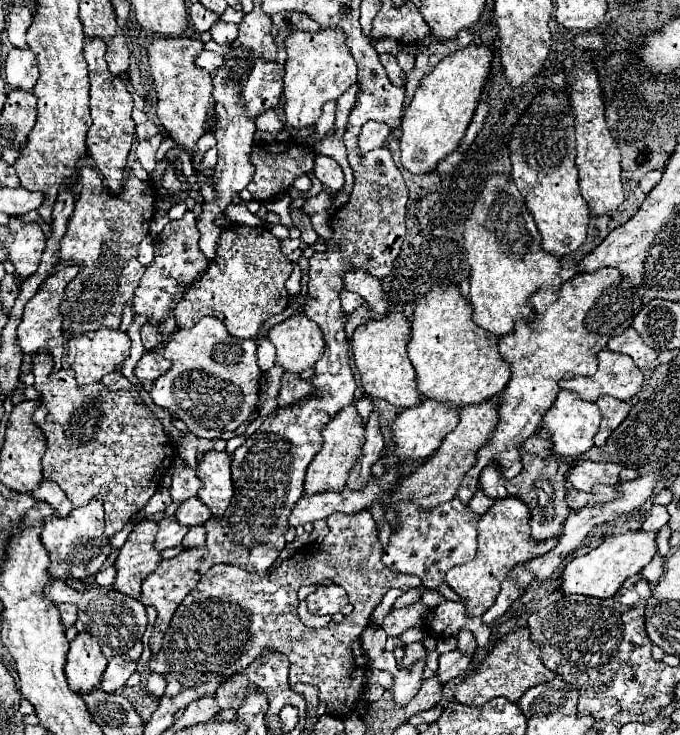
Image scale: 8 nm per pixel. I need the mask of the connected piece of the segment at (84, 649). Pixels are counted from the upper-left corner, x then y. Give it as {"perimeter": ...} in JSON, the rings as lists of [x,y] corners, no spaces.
{"perimeter":[[[86,631],[78,633],[76,639],[70,641],[70,651],[64,665],[70,689],[76,693],[88,693],[98,687],[106,663],[108,659],[102,655],[102,649],[96,639]]]}

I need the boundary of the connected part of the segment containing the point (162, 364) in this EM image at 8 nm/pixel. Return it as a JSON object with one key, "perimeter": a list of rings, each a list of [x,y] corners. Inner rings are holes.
{"perimeter":[[[150,351],[150,353],[142,355],[142,359],[138,361],[134,373],[136,373],[136,377],[142,379],[142,381],[146,381],[146,379],[156,381],[162,373],[166,373],[168,367],[170,367],[170,361],[164,359],[162,353],[158,353],[158,351]]]}

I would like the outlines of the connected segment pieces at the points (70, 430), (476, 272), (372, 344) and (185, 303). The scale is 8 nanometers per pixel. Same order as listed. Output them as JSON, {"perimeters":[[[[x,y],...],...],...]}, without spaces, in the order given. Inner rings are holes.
{"perimeters":[[[[39,351],[32,358],[32,373],[35,377],[34,388],[42,393],[40,407],[34,413],[34,423],[46,433],[46,453],[42,457],[42,473],[46,479],[52,479],[60,485],[66,497],[74,507],[86,505],[92,497],[100,497],[104,501],[104,519],[106,519],[106,537],[114,537],[124,523],[132,517],[132,513],[140,511],[150,497],[158,491],[162,477],[170,469],[176,451],[170,437],[164,431],[160,419],[142,403],[134,391],[116,391],[104,389],[104,383],[92,385],[76,385],[72,369],[60,369],[53,373],[54,366],[51,355]]],[[[492,173],[490,187],[486,185],[476,205],[464,225],[464,247],[470,263],[470,301],[474,305],[474,323],[490,333],[504,337],[514,331],[514,323],[518,319],[532,319],[532,307],[528,305],[534,291],[542,287],[560,289],[560,259],[540,247],[540,233],[536,229],[534,217],[524,205],[524,197],[516,189],[514,181],[504,173]]],[[[392,305],[390,313],[384,319],[370,321],[366,327],[358,327],[352,335],[352,353],[356,367],[360,371],[364,391],[372,397],[384,399],[402,409],[416,407],[424,399],[416,389],[414,367],[406,355],[406,341],[410,337],[410,327],[412,325],[402,313],[402,309],[398,305]]],[[[230,225],[222,231],[218,241],[218,257],[210,263],[200,285],[192,285],[174,309],[178,327],[192,327],[204,315],[218,317],[230,335],[240,339],[254,339],[262,323],[282,313],[288,307],[288,291],[284,287],[292,273],[292,263],[282,255],[280,241],[268,227]]]]}

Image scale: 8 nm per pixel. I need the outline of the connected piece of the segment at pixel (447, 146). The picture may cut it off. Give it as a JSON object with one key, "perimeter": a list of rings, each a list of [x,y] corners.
{"perimeter":[[[470,43],[456,53],[444,57],[418,83],[412,101],[404,111],[400,127],[400,151],[404,169],[416,175],[428,173],[438,165],[438,161],[456,151],[480,101],[482,85],[490,75],[490,61],[492,51],[488,47]]]}

